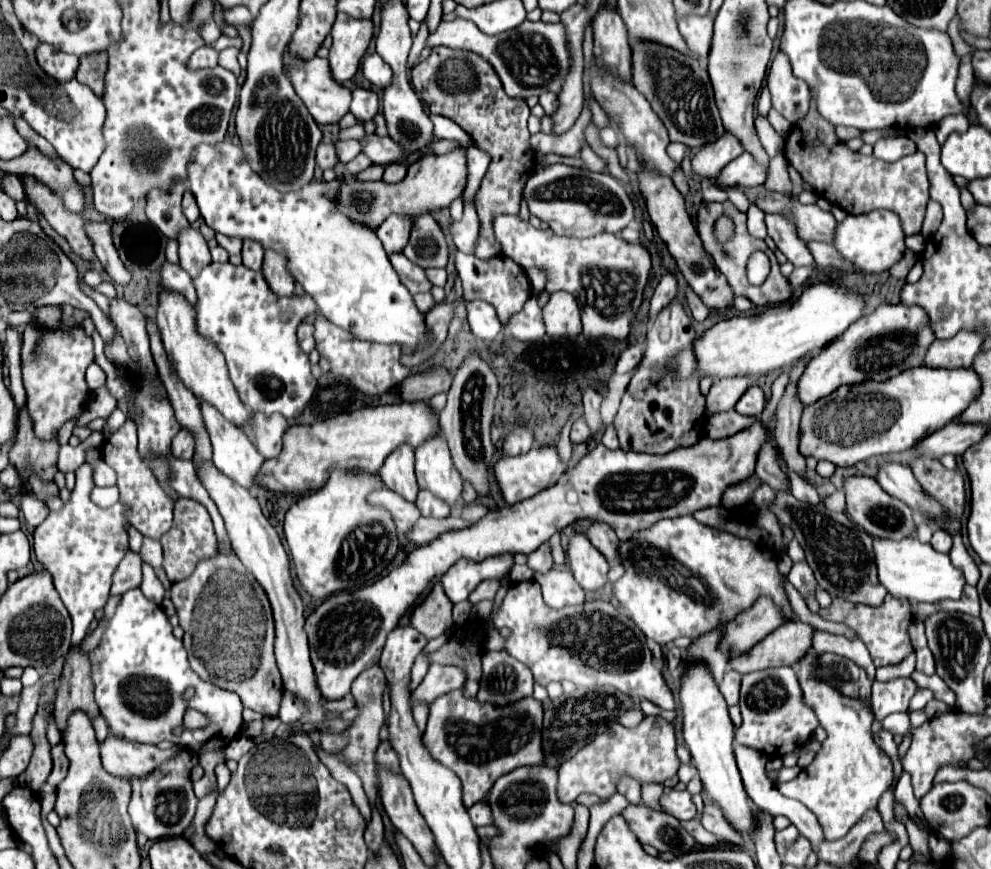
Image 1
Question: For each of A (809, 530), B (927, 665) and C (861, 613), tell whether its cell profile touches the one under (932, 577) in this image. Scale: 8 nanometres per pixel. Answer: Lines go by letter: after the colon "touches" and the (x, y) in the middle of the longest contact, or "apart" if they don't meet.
A: touches (876, 568)
B: apart
C: touches (899, 597)

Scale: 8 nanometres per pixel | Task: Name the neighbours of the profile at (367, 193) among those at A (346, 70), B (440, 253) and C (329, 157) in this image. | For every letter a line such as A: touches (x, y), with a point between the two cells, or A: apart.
A: apart
B: touches (421, 214)
C: apart

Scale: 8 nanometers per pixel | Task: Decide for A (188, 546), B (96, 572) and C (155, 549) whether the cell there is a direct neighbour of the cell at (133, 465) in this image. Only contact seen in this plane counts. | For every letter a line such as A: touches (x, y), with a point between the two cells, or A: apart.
A: touches (171, 524)
B: touches (130, 510)
C: touches (153, 539)

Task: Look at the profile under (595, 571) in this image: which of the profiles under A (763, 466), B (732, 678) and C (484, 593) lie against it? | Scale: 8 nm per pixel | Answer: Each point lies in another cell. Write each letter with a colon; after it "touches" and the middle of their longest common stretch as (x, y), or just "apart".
A: apart
B: apart
C: apart

